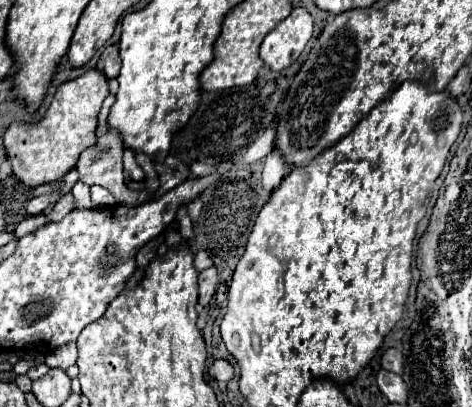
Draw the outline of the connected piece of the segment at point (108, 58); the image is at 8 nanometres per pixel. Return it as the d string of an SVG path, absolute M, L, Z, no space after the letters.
M109 45L103 49L101 53L103 59L103 73L107 79L117 77L119 75L119 67L121 67L121 57L119 57L119 47L117 45Z

